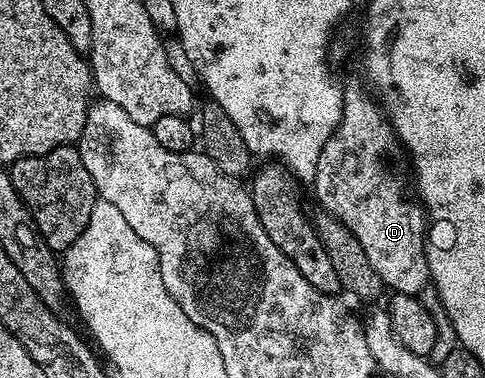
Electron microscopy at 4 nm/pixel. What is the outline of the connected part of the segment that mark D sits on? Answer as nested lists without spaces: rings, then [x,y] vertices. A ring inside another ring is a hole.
[[[347,87],[343,92],[343,116],[339,122],[339,127],[329,137],[329,141],[325,141],[325,149],[321,149],[321,161],[317,161],[317,173],[313,180],[315,186],[315,195],[319,198],[319,203],[324,212],[328,215],[336,215],[345,226],[354,233],[357,241],[361,241],[361,245],[365,249],[365,253],[371,258],[373,269],[377,269],[377,273],[383,278],[384,284],[388,288],[394,289],[400,295],[419,295],[423,286],[428,286],[431,270],[427,264],[427,237],[425,234],[425,211],[422,206],[414,198],[406,199],[403,196],[403,178],[409,175],[409,156],[399,137],[395,133],[395,128],[391,126],[390,118],[367,96],[367,91],[363,87]]]

